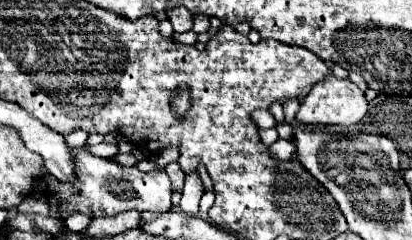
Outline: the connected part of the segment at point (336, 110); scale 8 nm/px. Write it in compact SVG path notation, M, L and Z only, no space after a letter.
M327 75L327 79L313 85L311 93L301 101L301 109L295 119L305 125L349 127L349 125L357 125L365 117L365 113L367 113L367 101L363 91L349 79L337 79L333 75Z

